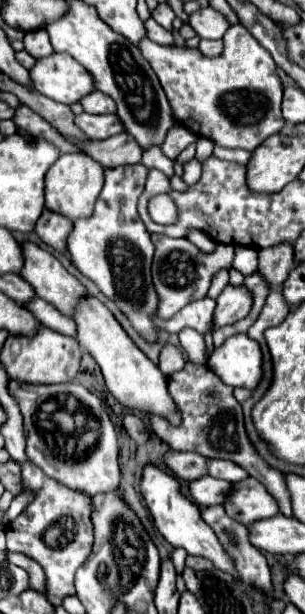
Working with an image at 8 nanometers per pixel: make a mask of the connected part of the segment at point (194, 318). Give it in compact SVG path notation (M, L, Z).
M210 296L202 298L200 302L190 302L188 306L184 306L184 310L176 312L170 320L160 320L158 314L152 316L152 322L156 326L156 330L164 330L164 332L180 332L184 326L190 326L198 332L212 332L212 314L216 308L216 300L212 300Z

